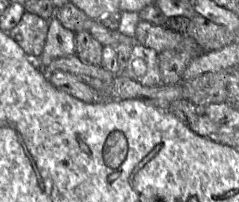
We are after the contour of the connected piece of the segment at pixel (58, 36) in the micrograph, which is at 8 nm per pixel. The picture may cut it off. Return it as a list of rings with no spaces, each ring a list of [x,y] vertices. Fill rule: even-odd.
[[[53,17],[49,21],[43,52],[35,61],[44,69],[54,59],[75,55],[75,51],[75,33],[65,28],[59,20]]]

